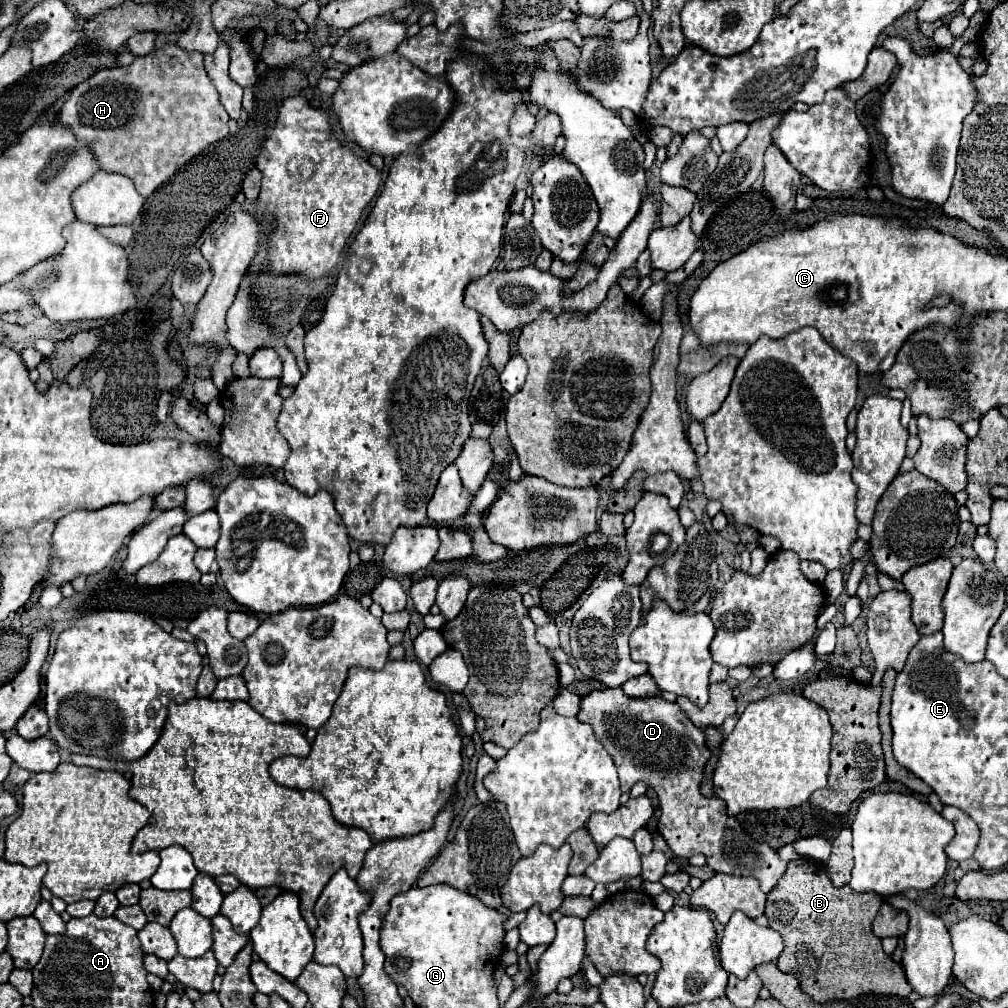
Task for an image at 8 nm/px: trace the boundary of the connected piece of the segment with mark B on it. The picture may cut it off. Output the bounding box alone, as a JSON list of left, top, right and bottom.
[766,862,912,1002]

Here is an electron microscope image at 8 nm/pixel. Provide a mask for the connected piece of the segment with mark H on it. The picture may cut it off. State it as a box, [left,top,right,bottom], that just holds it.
[58,44,228,198]

